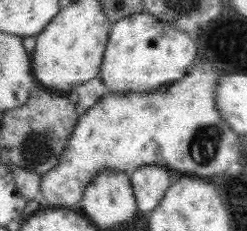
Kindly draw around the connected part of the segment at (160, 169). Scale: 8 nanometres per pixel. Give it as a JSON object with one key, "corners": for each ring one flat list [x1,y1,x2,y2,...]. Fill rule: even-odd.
{"corners":[[142,165,129,173,136,204,141,213,153,211,172,182,169,180,169,170,164,165]]}

